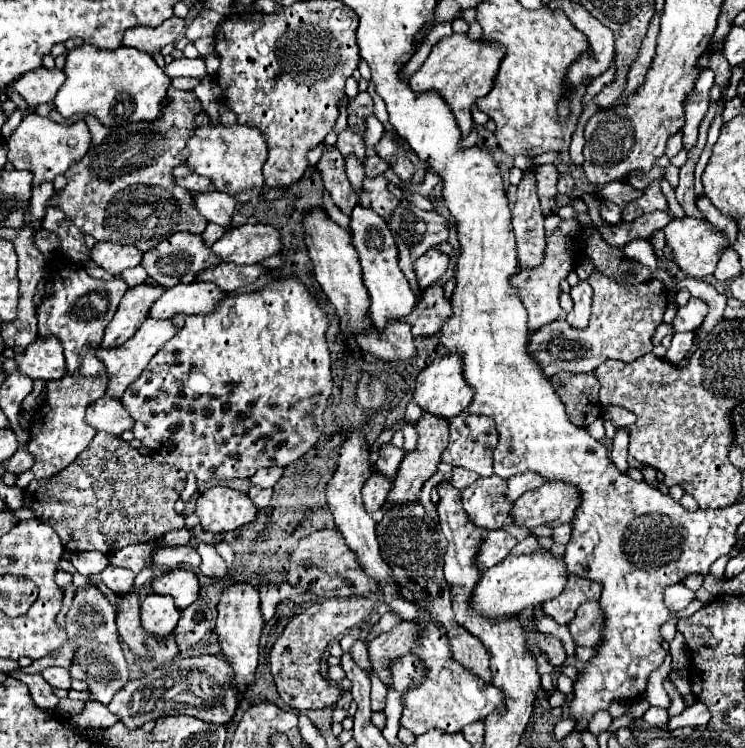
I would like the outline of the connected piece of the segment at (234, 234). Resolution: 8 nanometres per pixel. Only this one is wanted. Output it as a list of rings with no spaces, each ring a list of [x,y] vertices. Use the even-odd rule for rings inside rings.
[[[244,223],[240,227],[228,229],[214,245],[214,253],[226,263],[258,263],[282,247],[280,235],[270,225],[262,223]]]

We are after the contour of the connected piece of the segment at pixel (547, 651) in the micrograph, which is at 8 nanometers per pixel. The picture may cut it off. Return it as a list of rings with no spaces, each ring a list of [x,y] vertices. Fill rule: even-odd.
[[[534,631],[534,635],[536,635],[536,645],[538,645],[538,649],[548,657],[548,661],[550,661],[550,663],[560,663],[560,665],[564,665],[564,661],[566,661],[566,651],[564,651],[562,641],[560,641],[556,635],[552,635],[552,633]]]

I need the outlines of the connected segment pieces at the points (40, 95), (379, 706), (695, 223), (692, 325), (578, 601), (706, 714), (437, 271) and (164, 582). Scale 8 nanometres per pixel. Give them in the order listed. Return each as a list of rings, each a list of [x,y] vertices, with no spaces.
[[[40,67],[18,77],[18,81],[12,81],[10,85],[6,85],[6,89],[18,91],[28,101],[28,105],[34,107],[38,103],[54,101],[54,95],[64,83],[64,79],[66,79],[64,73],[58,69]]]
[[[370,673],[370,683],[372,683],[372,711],[382,711],[384,703],[386,703],[386,685],[382,685],[382,681],[378,681],[378,677],[374,677],[374,673]]]
[[[682,217],[682,219],[670,221],[666,225],[664,233],[666,233],[666,245],[670,249],[672,261],[680,267],[680,271],[686,277],[694,277],[694,279],[704,279],[708,275],[712,275],[716,269],[716,263],[720,259],[720,253],[728,247],[728,241],[720,231],[710,227],[706,221],[692,219],[692,217]]]
[[[690,297],[688,305],[680,307],[678,309],[678,315],[674,319],[674,331],[694,331],[702,319],[708,315],[708,303],[702,301],[702,299],[696,299],[696,297]]]
[[[568,575],[566,587],[558,597],[552,597],[550,601],[542,603],[542,609],[546,615],[550,615],[556,623],[568,625],[574,617],[576,609],[586,601],[598,601],[602,593],[602,585],[594,581],[580,579],[576,575]]]
[[[694,701],[694,703],[690,703],[688,707],[684,707],[684,711],[682,711],[680,715],[670,717],[668,727],[670,727],[670,729],[686,727],[686,725],[704,727],[708,721],[710,721],[710,711],[708,711],[700,701]]]
[[[436,247],[428,249],[426,255],[422,255],[416,263],[414,263],[414,271],[418,275],[418,283],[422,289],[426,289],[428,285],[432,285],[438,277],[442,277],[448,269],[450,257],[442,251],[438,251]]]
[[[174,569],[152,579],[152,591],[158,595],[172,595],[178,609],[186,609],[198,599],[198,577],[188,569]]]

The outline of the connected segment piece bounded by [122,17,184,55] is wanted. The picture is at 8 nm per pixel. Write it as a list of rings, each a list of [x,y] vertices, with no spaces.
[[[170,17],[158,27],[130,27],[124,31],[122,43],[126,47],[134,47],[142,53],[154,55],[164,45],[174,43],[174,39],[184,31],[184,21],[180,17]]]

